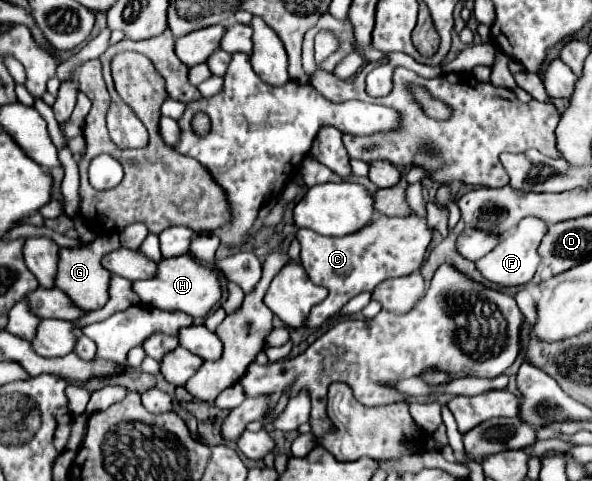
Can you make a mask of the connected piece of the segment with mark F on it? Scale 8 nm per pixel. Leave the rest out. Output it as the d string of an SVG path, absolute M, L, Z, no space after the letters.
M526 217L518 223L518 227L514 229L514 233L510 233L506 239L502 239L498 243L498 247L494 247L494 251L490 251L488 255L484 255L482 259L476 261L476 269L480 271L480 275L498 285L500 289L508 289L508 287L522 287L526 285L534 273L536 273L536 267L540 263L540 257L536 253L544 233L546 233L548 225L540 219L534 219L534 217Z

